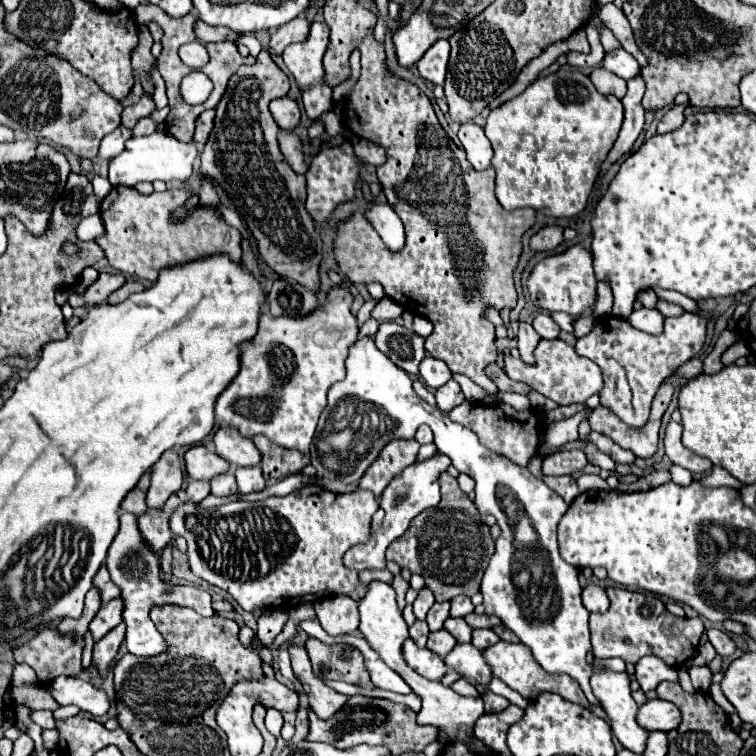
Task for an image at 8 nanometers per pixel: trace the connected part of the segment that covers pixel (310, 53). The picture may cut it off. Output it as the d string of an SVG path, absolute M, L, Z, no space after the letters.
M313 22L311 24L311 32L309 32L309 38L305 42L299 42L299 44L289 44L285 48L285 52L281 54L283 56L283 62L285 66L289 68L289 72L295 76L299 88L301 88L301 96L303 96L303 106L305 106L305 112L311 120L315 120L317 116L321 116L323 112L327 112L331 106L333 106L333 90L323 84L323 54L327 50L327 44L329 44L329 28L325 22Z

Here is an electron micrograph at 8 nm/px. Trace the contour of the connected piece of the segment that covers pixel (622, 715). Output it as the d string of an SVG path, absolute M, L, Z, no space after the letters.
M603 670L591 676L593 694L601 700L603 710L611 718L613 736L623 744L623 748L643 754L649 732L641 728L635 720L639 706L631 698L631 680L627 674Z

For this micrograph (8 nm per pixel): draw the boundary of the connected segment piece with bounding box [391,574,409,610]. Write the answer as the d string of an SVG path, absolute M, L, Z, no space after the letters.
M397 574L397 576L393 578L391 586L393 586L393 588L395 588L395 592L397 592L397 604L399 604L399 608L403 610L403 608L405 608L405 592L409 590L409 582L407 582L407 580L403 580L403 578L401 578L401 574Z

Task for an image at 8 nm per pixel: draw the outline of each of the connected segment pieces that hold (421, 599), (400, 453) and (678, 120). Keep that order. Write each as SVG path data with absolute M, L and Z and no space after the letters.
M423 588L423 590L419 592L419 596L417 596L417 600L413 602L413 612L415 612L415 616L417 616L419 620L425 620L425 616L427 616L429 608L433 606L433 602L435 602L433 592L431 592L429 588Z
M391 440L381 450L379 458L369 466L369 472L365 472L365 476L359 480L359 488L381 496L389 480L393 480L393 476L417 460L417 452L419 444L415 440Z
M685 105L673 106L673 108L663 116L663 120L659 122L659 126L657 126L657 134L667 134L667 132L677 130L677 128L685 122L685 116L683 116L685 108Z

